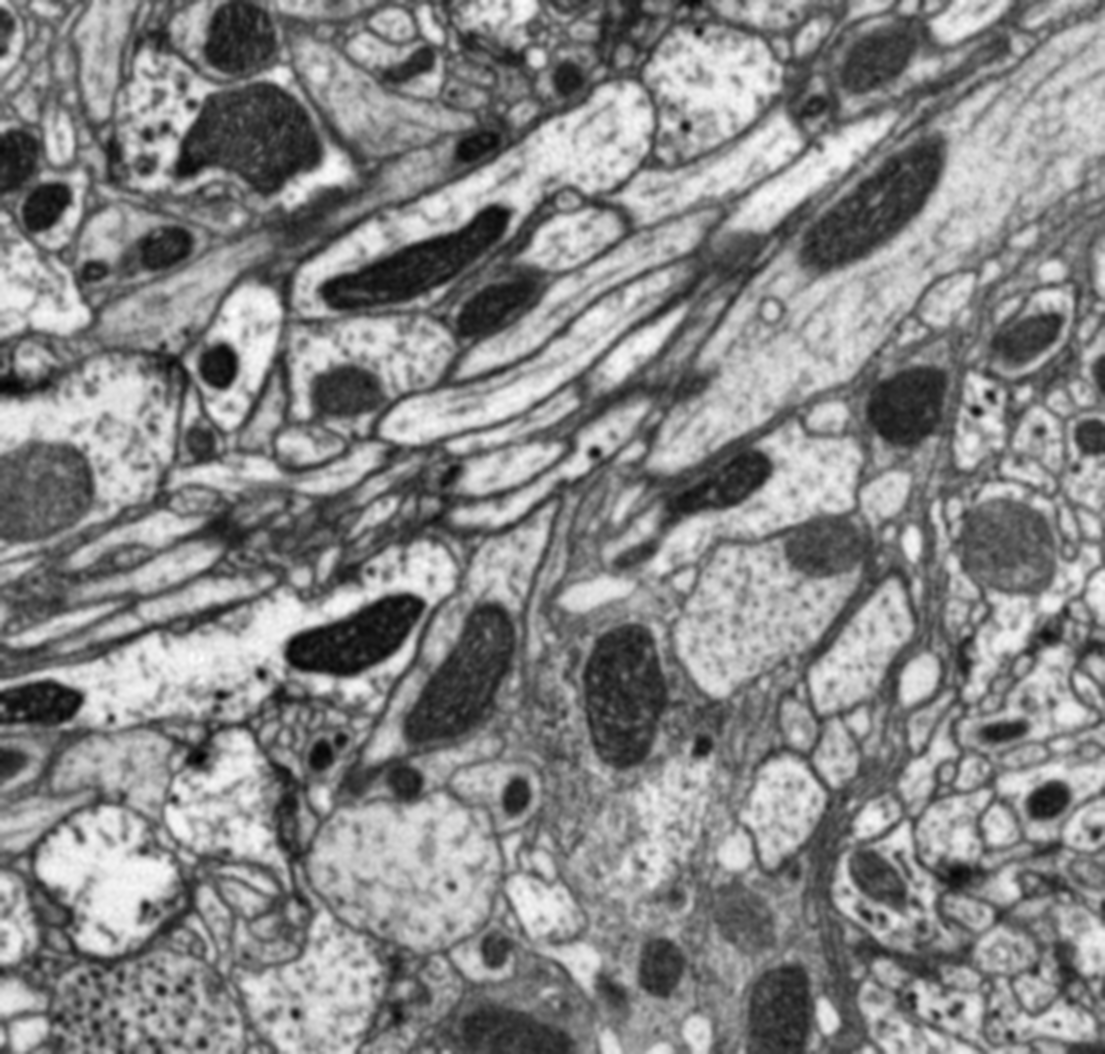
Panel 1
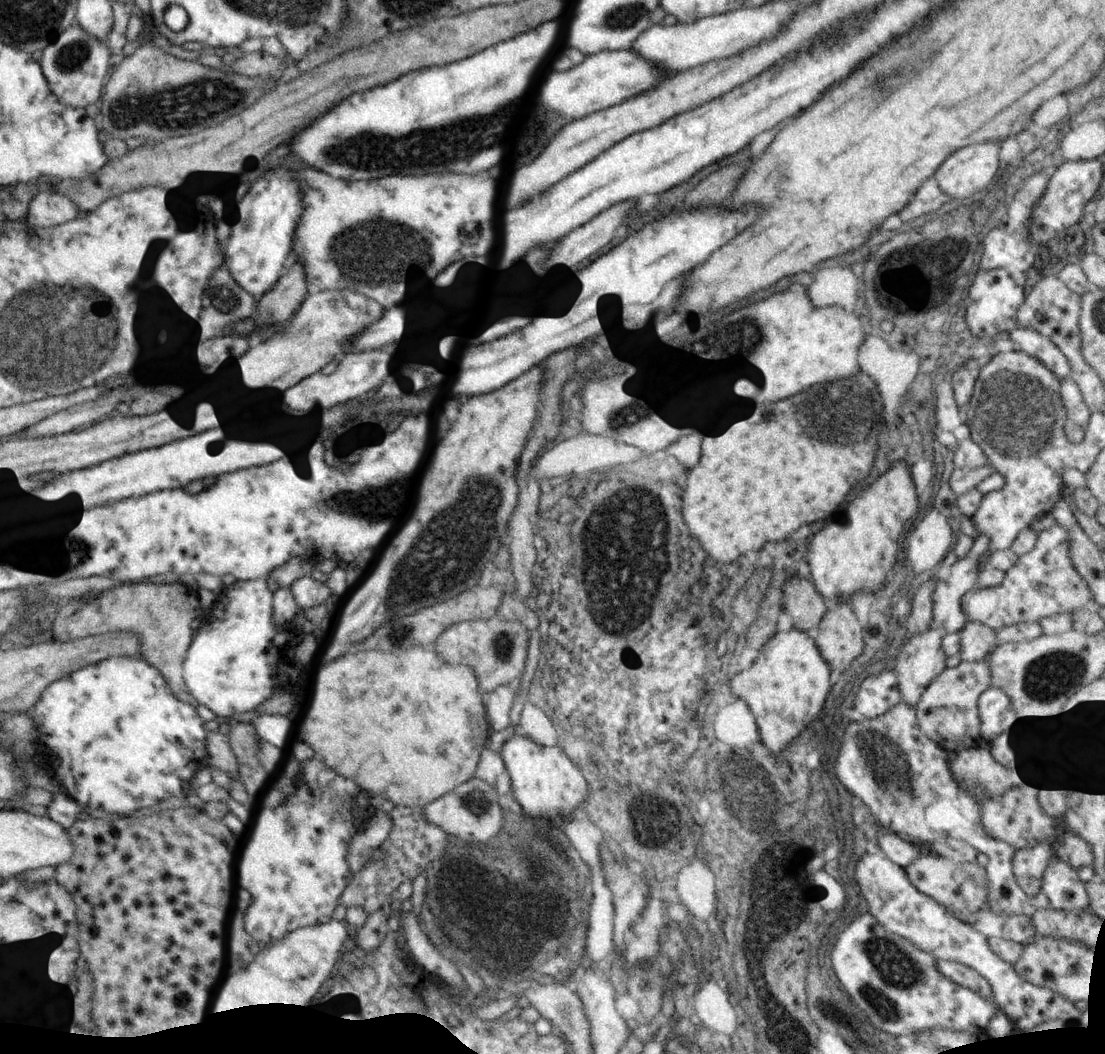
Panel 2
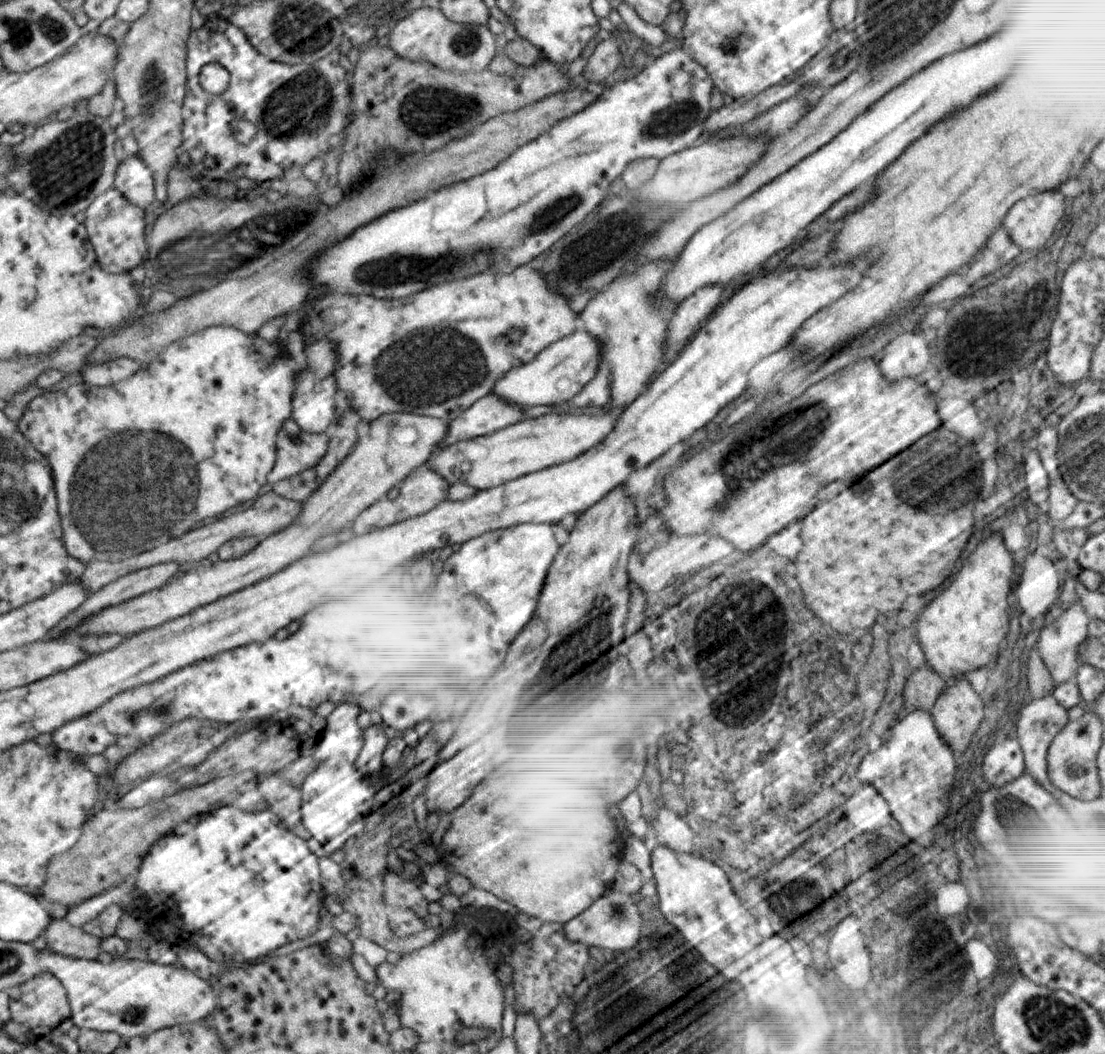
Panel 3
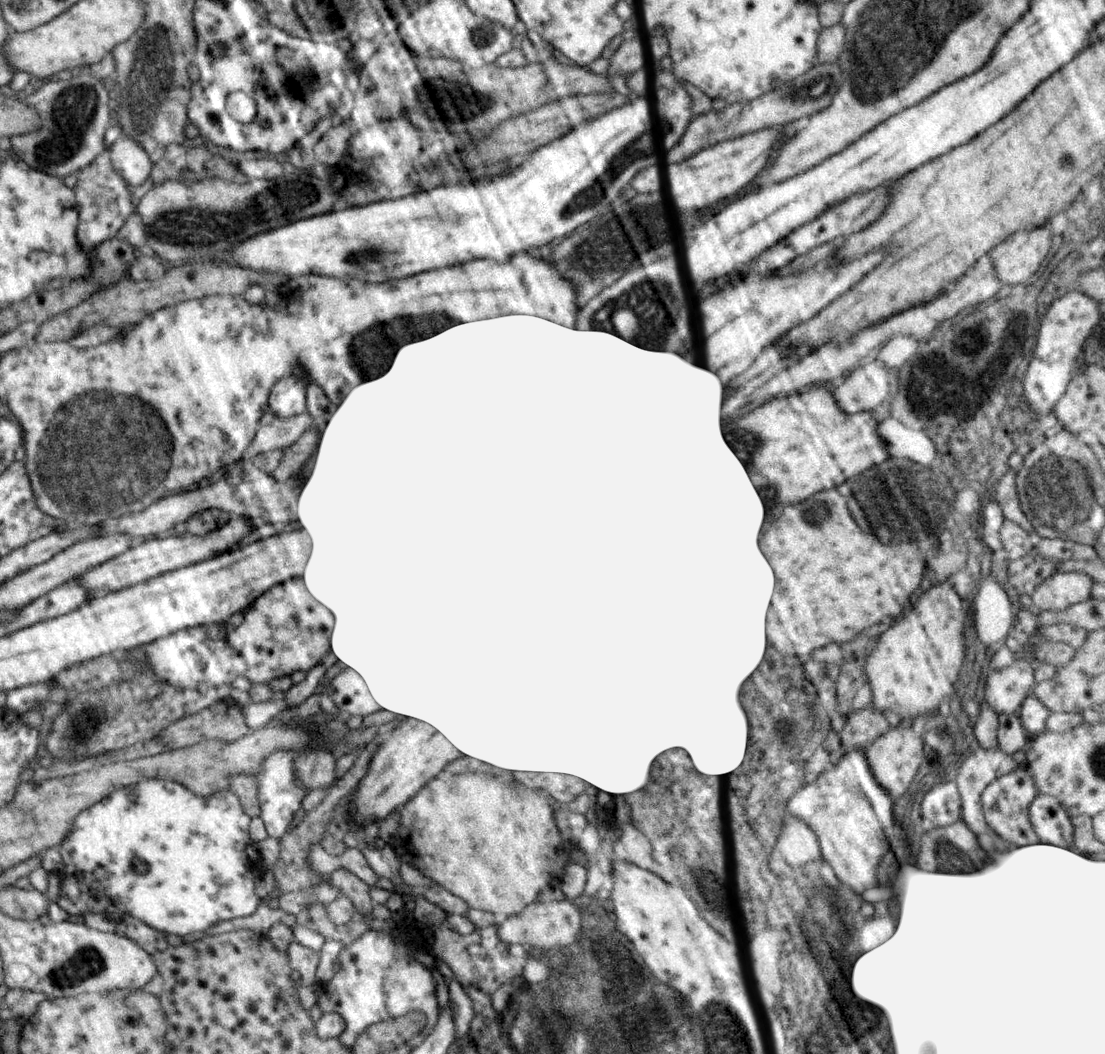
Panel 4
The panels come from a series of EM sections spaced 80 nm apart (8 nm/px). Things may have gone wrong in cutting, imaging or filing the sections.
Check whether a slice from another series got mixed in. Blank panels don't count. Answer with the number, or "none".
none

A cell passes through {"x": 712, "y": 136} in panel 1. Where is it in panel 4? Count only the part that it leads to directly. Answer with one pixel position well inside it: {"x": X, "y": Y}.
{"x": 736, "y": 30}

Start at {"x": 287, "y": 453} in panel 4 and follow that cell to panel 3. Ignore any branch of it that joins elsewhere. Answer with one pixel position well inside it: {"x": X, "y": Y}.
{"x": 343, "y": 435}

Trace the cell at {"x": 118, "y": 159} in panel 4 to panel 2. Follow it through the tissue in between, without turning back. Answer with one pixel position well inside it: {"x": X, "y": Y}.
{"x": 94, "y": 15}

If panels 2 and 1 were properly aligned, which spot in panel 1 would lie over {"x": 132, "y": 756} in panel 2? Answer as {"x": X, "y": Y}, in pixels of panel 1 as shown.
{"x": 118, "y": 905}

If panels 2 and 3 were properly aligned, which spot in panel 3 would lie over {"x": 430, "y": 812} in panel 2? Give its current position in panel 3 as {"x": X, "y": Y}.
{"x": 582, "y": 924}

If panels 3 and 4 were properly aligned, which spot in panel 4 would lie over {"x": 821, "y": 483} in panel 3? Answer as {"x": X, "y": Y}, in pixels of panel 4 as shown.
{"x": 772, "y": 504}

